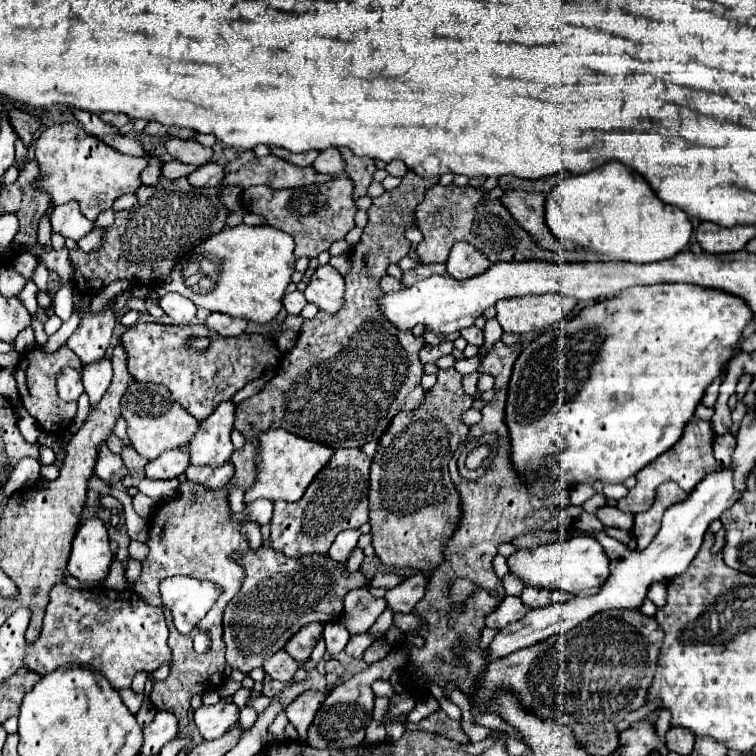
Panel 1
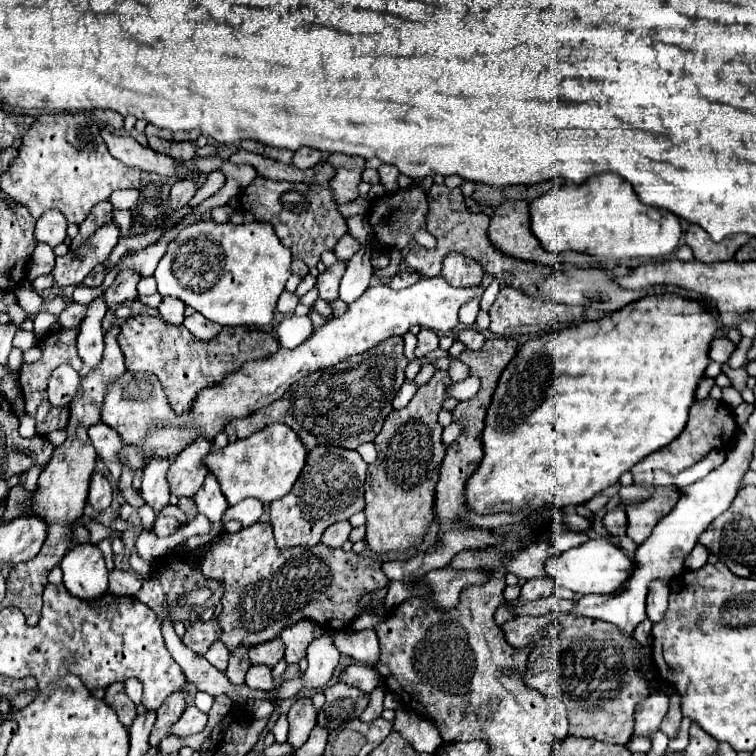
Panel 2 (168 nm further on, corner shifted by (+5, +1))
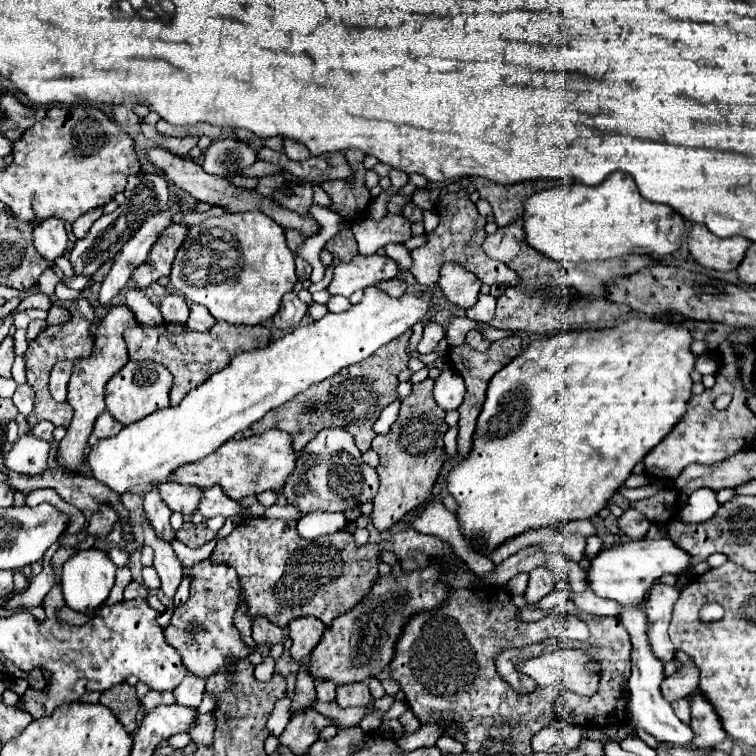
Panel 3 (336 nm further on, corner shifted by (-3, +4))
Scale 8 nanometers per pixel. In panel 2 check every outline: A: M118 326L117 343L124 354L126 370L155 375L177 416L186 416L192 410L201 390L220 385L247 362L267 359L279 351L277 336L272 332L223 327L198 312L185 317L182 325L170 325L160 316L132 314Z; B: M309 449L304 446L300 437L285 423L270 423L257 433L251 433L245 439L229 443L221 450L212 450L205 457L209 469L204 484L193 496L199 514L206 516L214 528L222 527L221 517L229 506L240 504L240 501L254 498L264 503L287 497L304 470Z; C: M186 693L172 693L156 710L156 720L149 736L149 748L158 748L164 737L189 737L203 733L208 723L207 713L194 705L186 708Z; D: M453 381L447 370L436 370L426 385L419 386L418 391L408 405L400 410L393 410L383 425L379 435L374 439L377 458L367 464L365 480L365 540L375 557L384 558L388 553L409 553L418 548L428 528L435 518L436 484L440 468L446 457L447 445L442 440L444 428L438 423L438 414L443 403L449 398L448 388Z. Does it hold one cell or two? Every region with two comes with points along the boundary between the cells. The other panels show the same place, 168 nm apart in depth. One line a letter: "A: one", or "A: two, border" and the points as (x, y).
A: two, border (182, 325), (198, 338), (205, 340), (218, 334), (223, 327)
B: two, border (209, 472), (217, 479), (217, 483), (229, 505)
C: two, border (185, 707), (171, 727), (171, 735)
D: one

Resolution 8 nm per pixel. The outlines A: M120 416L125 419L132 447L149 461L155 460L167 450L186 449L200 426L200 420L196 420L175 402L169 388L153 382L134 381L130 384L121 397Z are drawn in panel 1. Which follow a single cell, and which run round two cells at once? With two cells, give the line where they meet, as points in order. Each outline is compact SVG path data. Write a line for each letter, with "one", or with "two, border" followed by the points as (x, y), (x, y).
A: one

